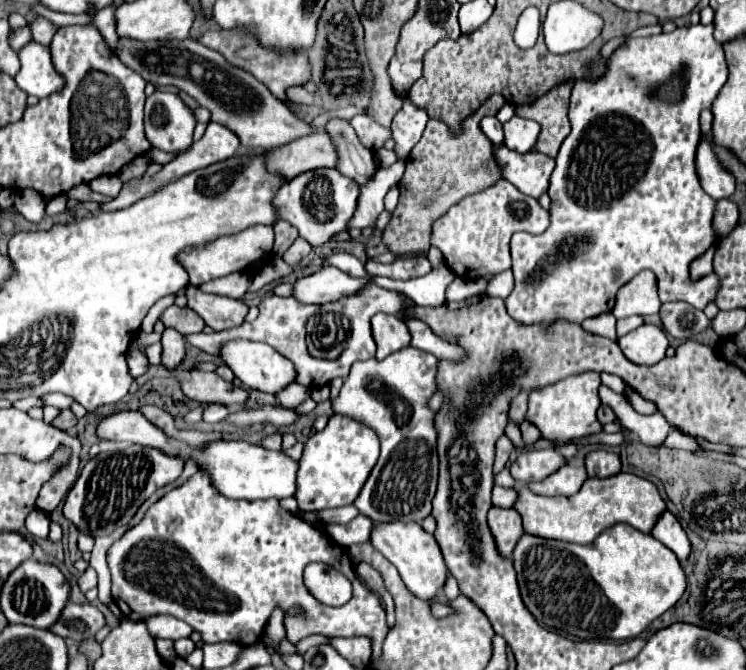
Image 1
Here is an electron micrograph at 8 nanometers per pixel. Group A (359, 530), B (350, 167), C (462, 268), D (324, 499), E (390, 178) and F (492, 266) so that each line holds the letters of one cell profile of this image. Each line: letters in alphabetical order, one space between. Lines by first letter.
A
B
C F
D
E

